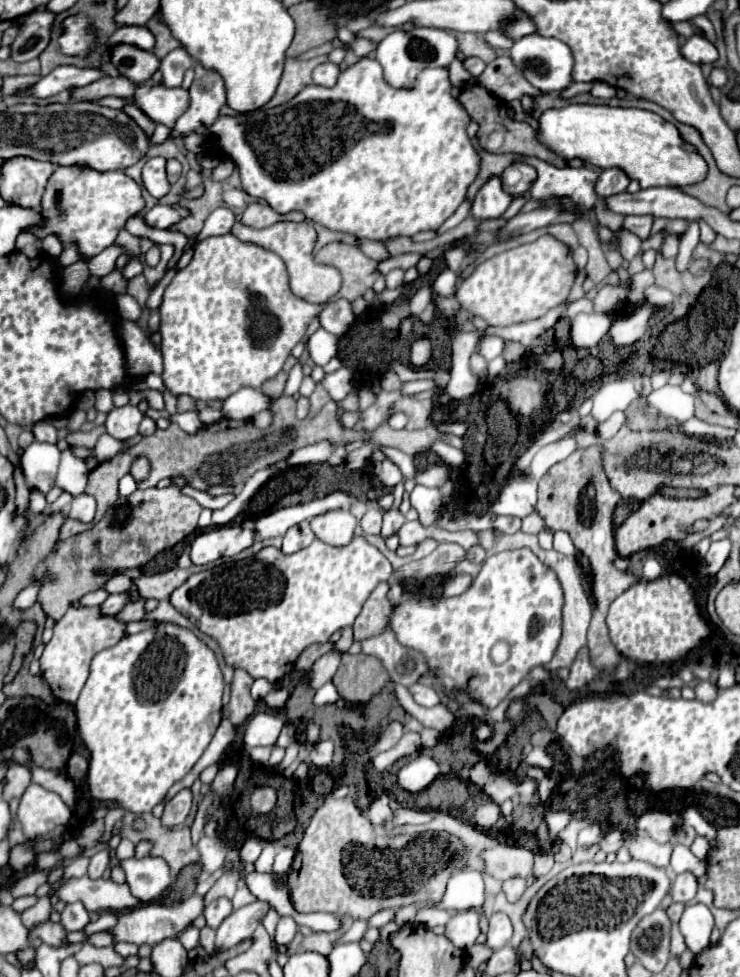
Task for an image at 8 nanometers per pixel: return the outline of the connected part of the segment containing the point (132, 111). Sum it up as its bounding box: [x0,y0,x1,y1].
[122,103,156,137]

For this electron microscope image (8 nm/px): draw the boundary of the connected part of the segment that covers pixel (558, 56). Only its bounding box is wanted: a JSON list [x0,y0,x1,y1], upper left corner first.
[510,35,574,91]

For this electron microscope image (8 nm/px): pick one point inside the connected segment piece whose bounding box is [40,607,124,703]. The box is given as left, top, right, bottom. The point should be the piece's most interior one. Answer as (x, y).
(82, 632)

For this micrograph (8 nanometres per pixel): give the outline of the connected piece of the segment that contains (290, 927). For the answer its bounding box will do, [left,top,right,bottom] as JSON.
[274,917,298,945]

